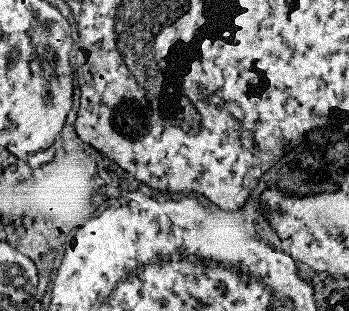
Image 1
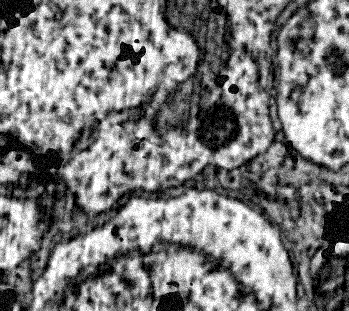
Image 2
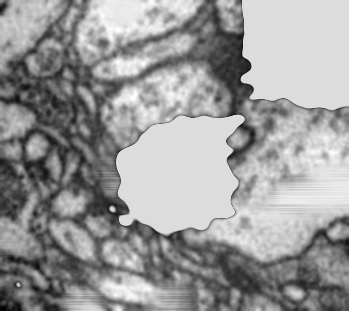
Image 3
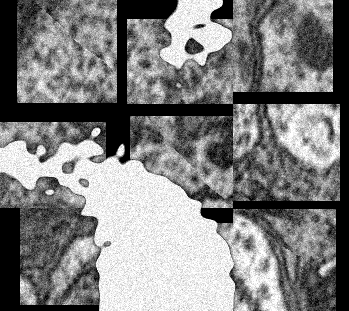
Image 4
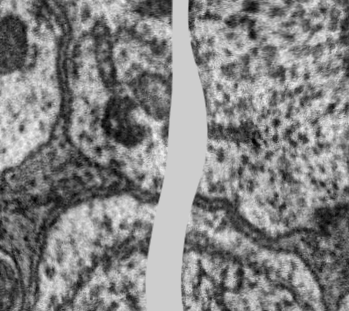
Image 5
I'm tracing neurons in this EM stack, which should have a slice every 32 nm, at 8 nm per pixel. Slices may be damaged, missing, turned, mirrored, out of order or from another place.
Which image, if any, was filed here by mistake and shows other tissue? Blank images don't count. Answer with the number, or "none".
3

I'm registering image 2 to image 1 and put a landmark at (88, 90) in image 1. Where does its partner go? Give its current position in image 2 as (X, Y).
(261, 98)

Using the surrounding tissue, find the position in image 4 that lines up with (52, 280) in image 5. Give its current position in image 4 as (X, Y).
(263, 273)

